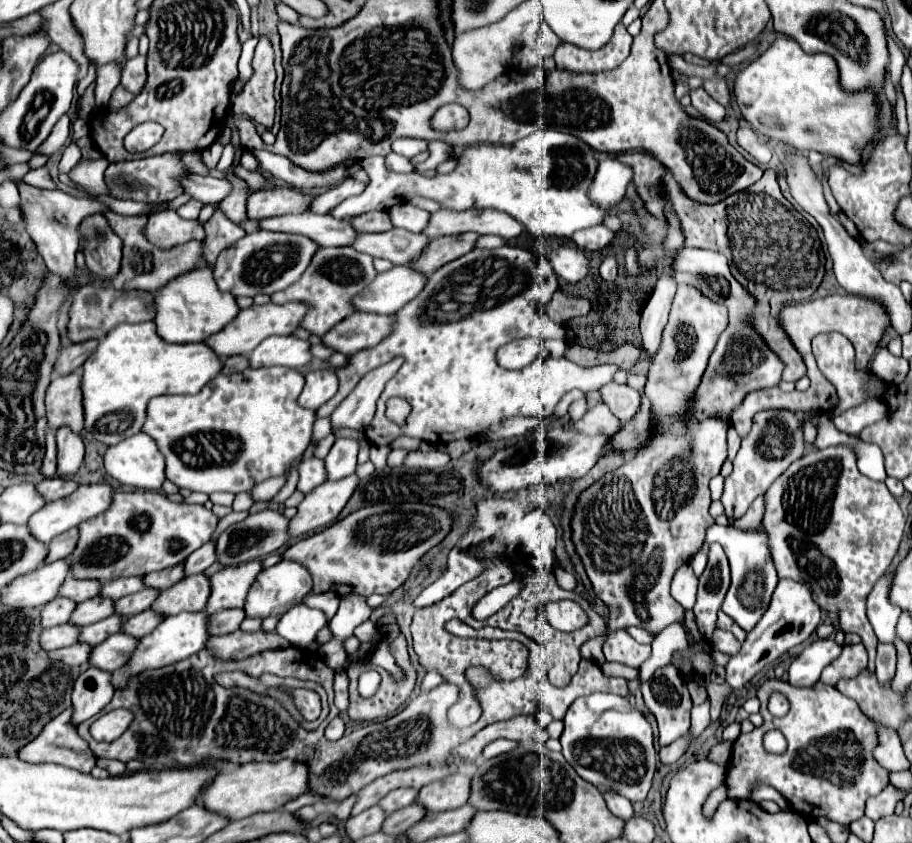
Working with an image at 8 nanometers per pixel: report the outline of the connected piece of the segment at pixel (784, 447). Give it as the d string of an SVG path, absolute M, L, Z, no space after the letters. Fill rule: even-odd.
M761 411L753 417L753 427L749 435L741 439L741 449L733 461L733 473L725 477L725 487L721 495L721 503L725 507L725 515L731 519L739 519L751 507L751 503L763 495L769 485L787 471L791 461L797 461L804 455L805 439L801 421L790 411Z

